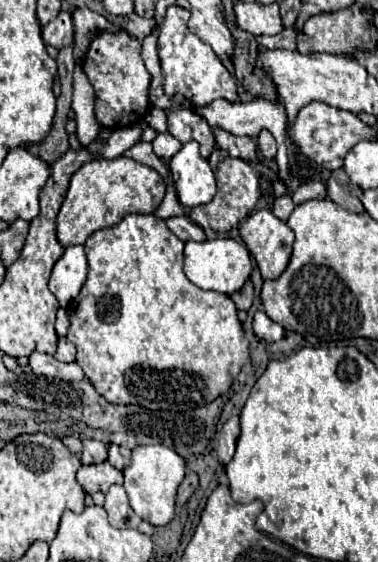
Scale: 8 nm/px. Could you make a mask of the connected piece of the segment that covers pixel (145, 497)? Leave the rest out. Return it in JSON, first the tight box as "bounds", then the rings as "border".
{"bounds":[124,444,184,526],"border":[[[164,444],[136,446],[132,450],[132,462],[124,470],[124,488],[132,510],[152,526],[166,526],[176,516],[176,490],[184,480],[184,458]]]}

